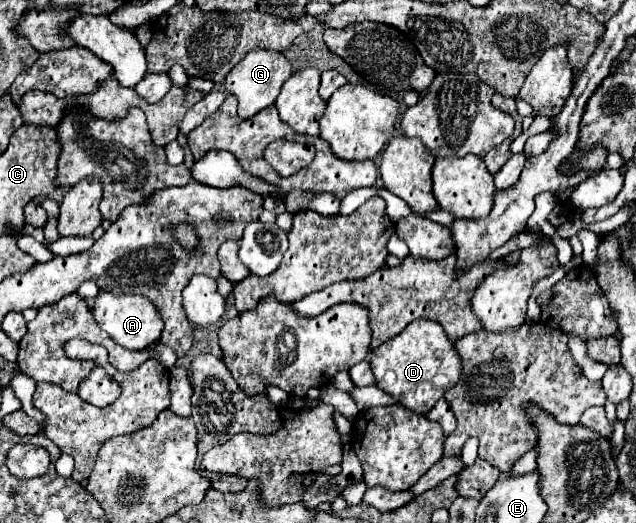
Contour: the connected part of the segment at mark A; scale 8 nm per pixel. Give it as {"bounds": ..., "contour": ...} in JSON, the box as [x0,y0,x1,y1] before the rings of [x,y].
{"bounds":[93,292,163,350],"contour":[[[101,292],[93,306],[93,316],[101,330],[105,330],[119,346],[129,350],[143,350],[159,340],[163,330],[163,320],[155,308],[155,304],[149,298],[143,298],[141,294],[111,294]]]}

